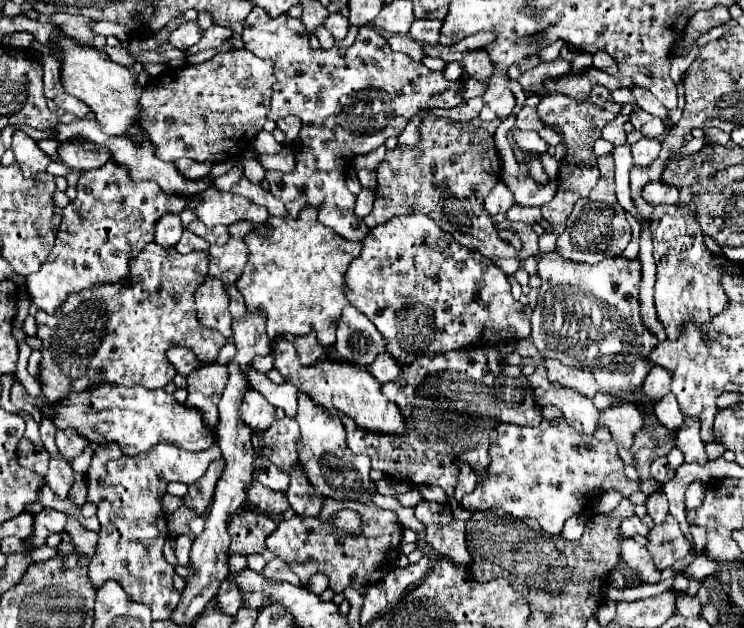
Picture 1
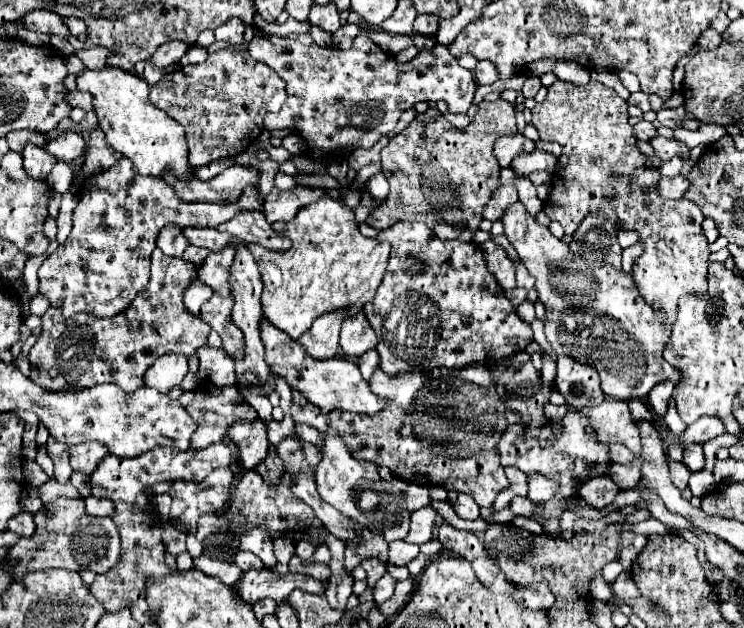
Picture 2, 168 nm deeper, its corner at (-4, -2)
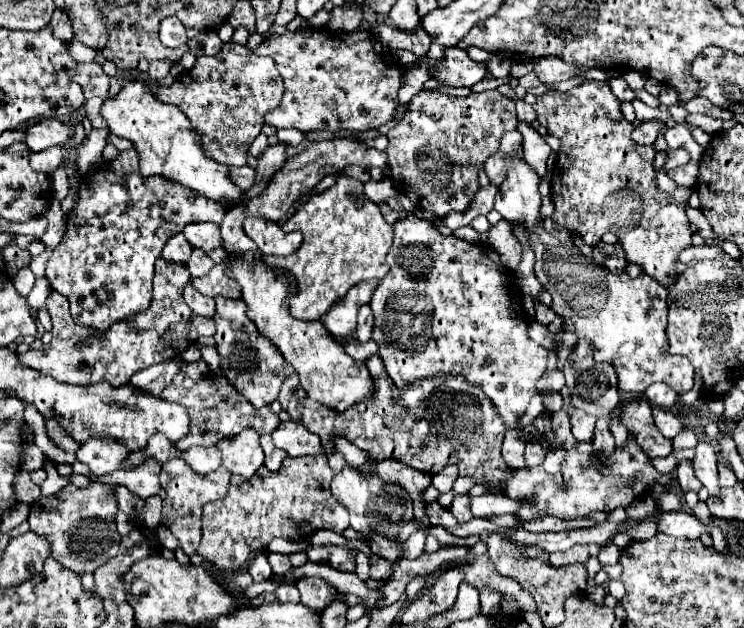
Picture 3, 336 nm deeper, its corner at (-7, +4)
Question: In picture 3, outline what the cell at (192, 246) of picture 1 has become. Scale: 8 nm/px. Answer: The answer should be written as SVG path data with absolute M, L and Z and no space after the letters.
M192 250L192 258L190 258L190 262L186 266L188 266L192 276L200 276L202 278L204 274L208 274L212 270L214 262L202 250Z

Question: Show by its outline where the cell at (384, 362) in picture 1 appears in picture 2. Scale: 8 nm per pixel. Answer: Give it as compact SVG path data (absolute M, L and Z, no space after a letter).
M371 350L371 352L367 352L367 356L359 358L359 370L365 380L369 380L377 368L379 368L379 354L375 350Z

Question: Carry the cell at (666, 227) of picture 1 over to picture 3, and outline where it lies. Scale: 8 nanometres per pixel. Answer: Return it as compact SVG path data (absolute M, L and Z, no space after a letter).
M586 82L566 94L552 92L538 98L534 104L536 120L548 130L550 136L560 140L560 152L556 166L552 170L552 202L554 214L552 220L558 226L576 232L584 244L596 246L602 236L602 228L614 232L620 240L620 246L626 254L626 260L644 268L648 276L658 280L662 286L670 288L674 278L668 276L676 266L676 256L680 250L690 246L690 228L684 212L684 202L690 196L690 188L678 186L676 192L666 194L654 188L654 148L652 146L636 146L630 138L634 124L628 122L620 110L620 100L610 92L608 84L602 82Z

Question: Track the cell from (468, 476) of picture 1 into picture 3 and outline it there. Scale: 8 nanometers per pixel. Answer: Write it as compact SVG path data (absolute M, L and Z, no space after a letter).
M458 494L450 506L450 512L456 516L456 520L462 524L462 522L468 522L472 520L472 512L470 512L470 502L468 502L468 496L464 494Z

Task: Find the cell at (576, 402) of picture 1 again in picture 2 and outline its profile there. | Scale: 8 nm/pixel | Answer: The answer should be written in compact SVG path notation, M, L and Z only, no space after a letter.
M607 398L599 406L583 408L581 412L589 418L587 432L591 432L591 436L597 436L597 440L601 444L621 442L631 452L635 452L635 454L641 452L639 430L635 428L635 422L629 414L625 400Z

